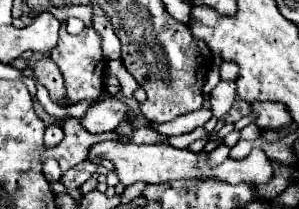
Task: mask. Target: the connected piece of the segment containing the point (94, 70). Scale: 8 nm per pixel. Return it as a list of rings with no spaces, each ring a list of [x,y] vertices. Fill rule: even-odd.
[[[66,23],[60,25],[58,45],[50,53],[52,53],[52,61],[58,65],[62,77],[64,77],[70,103],[78,103],[78,101],[86,101],[86,99],[96,99],[102,93],[106,59],[102,55],[100,45],[102,45],[102,37],[100,37],[98,31],[94,31],[94,27],[84,27],[80,35],[70,35],[66,31]]]

